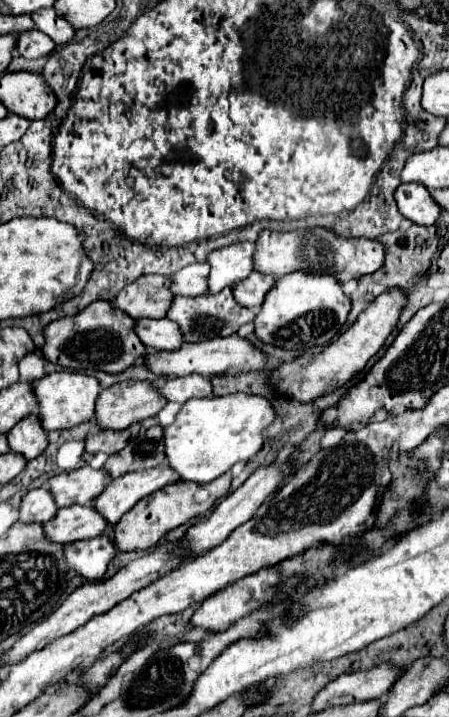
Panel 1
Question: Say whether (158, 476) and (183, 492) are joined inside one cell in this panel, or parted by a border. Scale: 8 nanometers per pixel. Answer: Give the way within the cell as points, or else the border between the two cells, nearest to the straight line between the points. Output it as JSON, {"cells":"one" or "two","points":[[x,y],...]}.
{"cells":"two","points":[[113,526],[143,497],[156,493],[163,489],[163,487],[178,483],[179,481]]}

